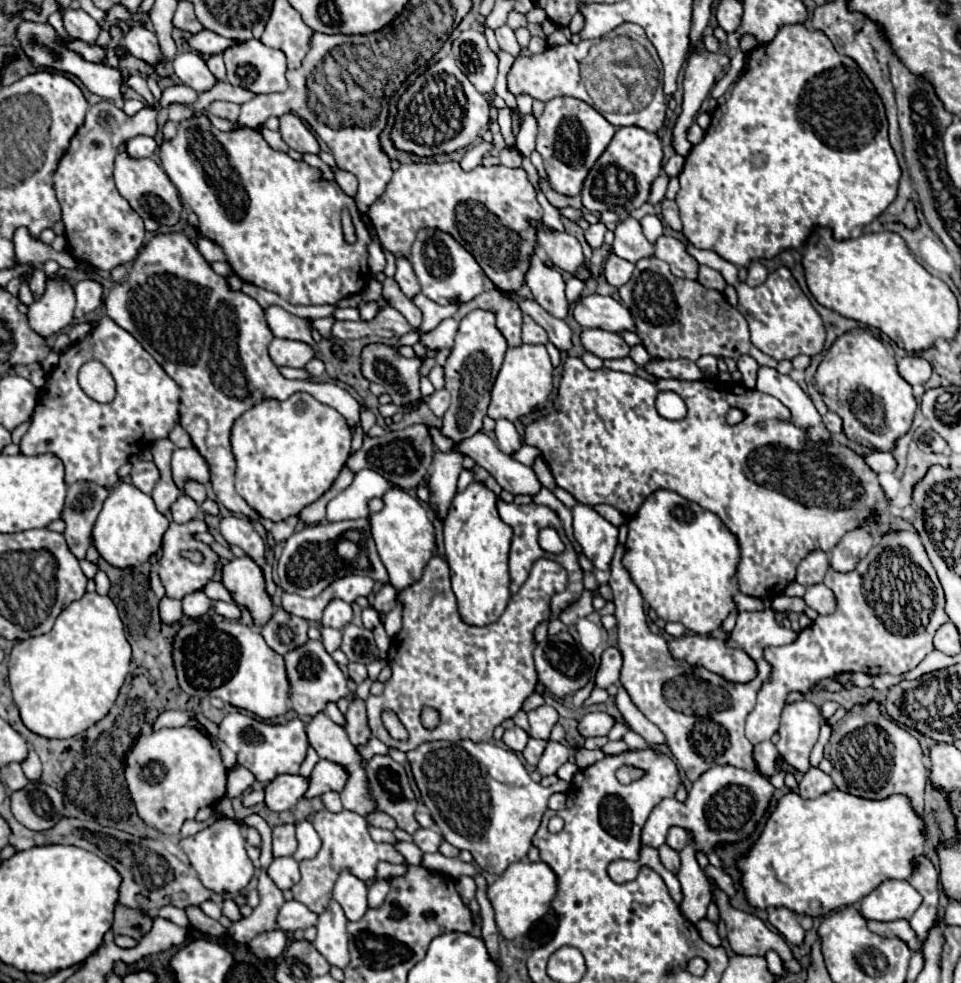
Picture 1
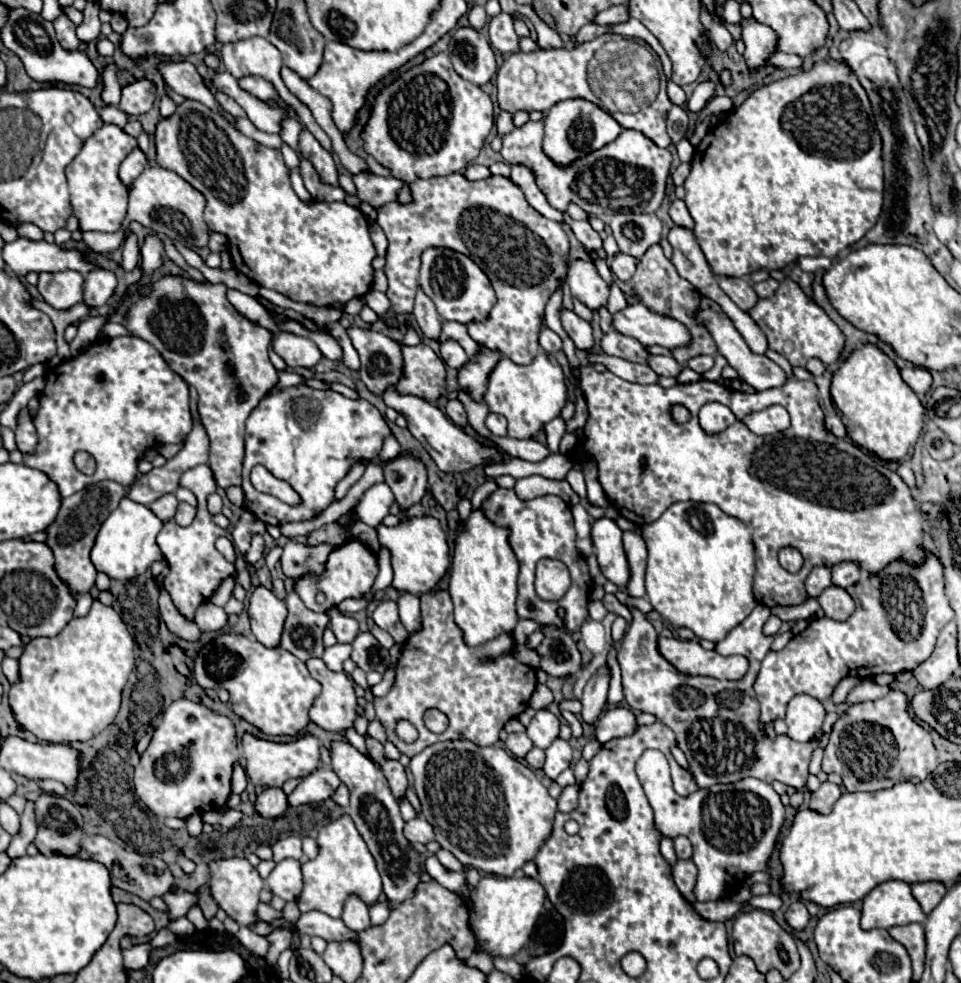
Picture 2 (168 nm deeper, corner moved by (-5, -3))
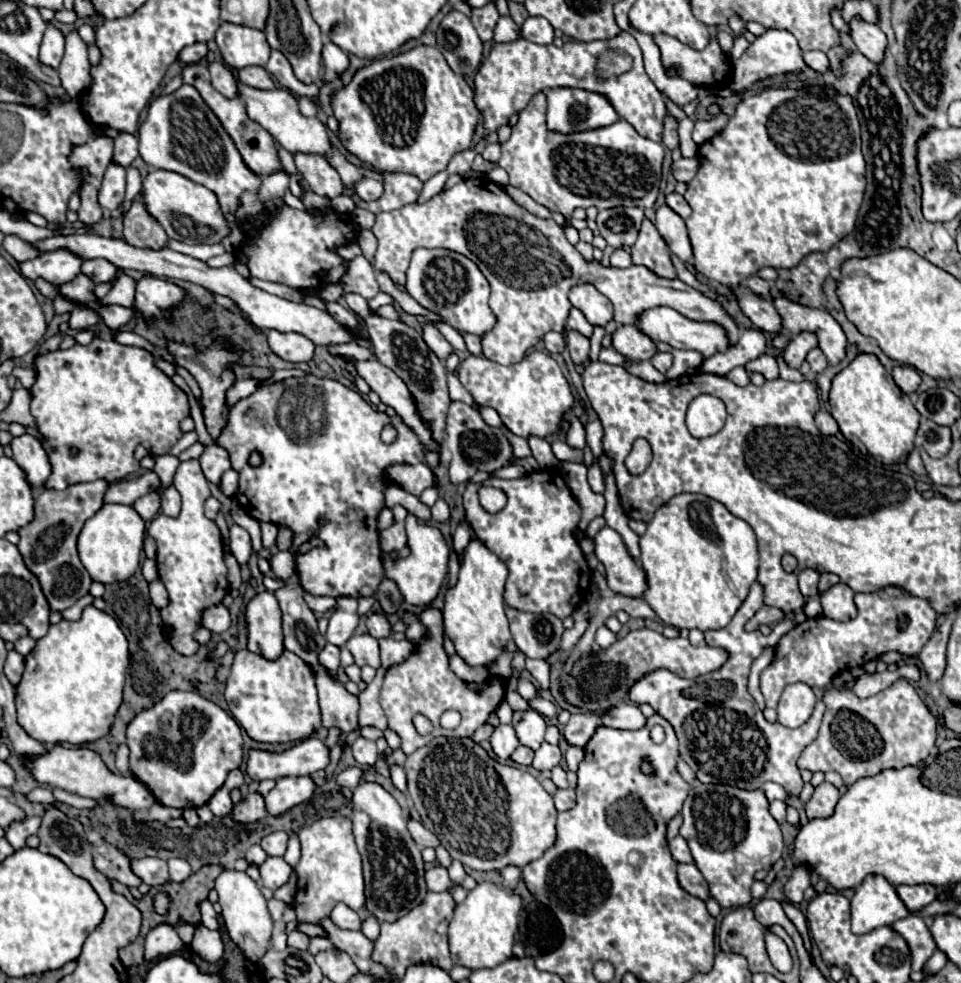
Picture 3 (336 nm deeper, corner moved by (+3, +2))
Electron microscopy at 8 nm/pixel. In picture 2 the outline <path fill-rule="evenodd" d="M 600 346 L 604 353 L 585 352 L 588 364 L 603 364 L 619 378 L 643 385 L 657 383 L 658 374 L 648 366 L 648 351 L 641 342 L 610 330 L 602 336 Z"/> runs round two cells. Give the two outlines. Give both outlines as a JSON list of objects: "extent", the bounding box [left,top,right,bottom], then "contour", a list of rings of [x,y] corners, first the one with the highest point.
[{"extent":[600,329,649,363],"contour":[[[612,329],[601,339],[600,346],[605,354],[628,360],[628,362],[647,363],[649,353],[644,345],[635,338],[624,336],[624,334]]]},{"extent":[585,351,658,385],"contour":[[[591,351],[585,352],[588,356],[588,364],[594,365],[597,363],[603,364],[610,372],[616,374],[619,378],[628,380],[643,385],[650,385],[657,383],[658,374],[646,364],[639,364],[635,362],[628,362],[622,358],[609,356],[609,354],[595,354]]]}]

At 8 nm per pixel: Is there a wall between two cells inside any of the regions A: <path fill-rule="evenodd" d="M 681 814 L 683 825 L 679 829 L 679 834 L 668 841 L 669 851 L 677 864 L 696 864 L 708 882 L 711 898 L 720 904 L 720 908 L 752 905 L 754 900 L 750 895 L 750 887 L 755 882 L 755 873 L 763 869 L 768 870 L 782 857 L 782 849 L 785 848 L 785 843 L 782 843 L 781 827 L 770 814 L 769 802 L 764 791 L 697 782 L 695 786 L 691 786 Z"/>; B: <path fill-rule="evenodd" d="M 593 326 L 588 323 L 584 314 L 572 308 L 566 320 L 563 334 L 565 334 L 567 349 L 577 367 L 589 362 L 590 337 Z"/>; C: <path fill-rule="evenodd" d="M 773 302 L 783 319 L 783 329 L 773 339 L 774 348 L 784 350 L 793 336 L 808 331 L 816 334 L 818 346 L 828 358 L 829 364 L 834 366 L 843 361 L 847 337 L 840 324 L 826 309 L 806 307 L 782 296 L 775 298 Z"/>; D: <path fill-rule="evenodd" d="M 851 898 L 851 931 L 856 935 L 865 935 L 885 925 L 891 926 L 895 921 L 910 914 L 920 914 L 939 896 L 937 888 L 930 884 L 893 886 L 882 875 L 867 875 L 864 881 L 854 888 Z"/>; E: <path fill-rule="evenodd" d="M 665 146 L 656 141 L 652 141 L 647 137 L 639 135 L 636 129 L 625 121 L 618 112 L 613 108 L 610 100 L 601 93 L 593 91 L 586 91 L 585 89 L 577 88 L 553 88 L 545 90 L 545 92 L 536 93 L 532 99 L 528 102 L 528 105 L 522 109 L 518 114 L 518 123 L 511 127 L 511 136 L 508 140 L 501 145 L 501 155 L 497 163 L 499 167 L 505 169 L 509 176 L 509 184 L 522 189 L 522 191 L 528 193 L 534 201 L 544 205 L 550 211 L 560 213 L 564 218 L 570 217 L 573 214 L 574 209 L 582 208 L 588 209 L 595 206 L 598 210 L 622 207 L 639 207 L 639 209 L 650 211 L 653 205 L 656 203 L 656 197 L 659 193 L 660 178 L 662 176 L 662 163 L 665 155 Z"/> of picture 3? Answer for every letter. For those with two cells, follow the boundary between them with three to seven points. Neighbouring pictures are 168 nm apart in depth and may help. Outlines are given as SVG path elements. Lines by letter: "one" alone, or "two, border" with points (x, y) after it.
A: two, border (678, 834), (687, 843), (693, 863)
B: two, border (565, 334), (569, 330), (577, 330), (588, 339)
C: one
D: two, border (895, 886), (895, 893), (911, 913)
E: two, border (545, 92), (546, 124), (554, 131), (567, 133), (582, 131), (604, 126), (621, 118)

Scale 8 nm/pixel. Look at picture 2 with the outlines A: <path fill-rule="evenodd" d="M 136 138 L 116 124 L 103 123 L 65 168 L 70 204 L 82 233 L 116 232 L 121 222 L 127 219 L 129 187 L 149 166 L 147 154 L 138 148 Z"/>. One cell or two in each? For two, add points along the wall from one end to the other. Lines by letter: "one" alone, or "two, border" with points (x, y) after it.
A: two, border (137, 146), (123, 158), (119, 165), (118, 177), (128, 189)

